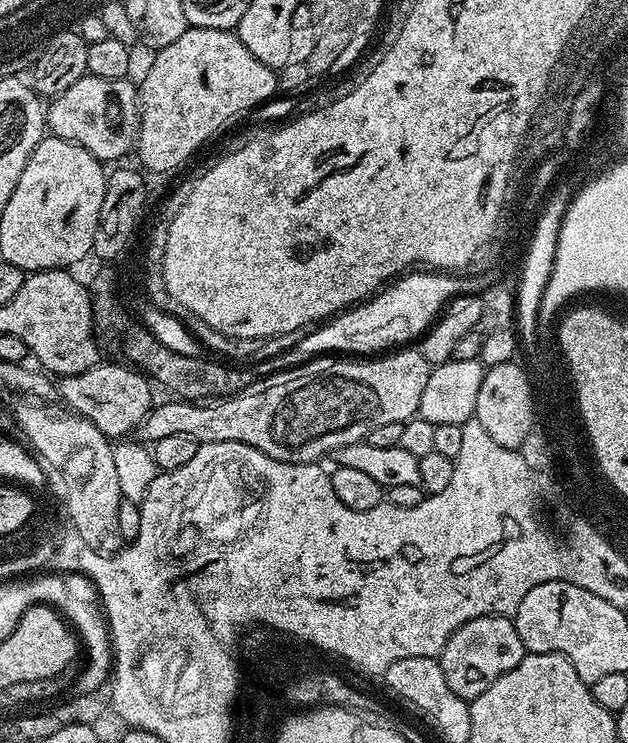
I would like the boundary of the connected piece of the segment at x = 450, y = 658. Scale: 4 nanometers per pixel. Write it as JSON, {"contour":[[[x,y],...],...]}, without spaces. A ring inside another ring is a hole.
{"contour":[[[479,616],[454,630],[438,657],[442,666],[442,674],[446,674],[446,682],[456,696],[471,701],[490,682],[502,678],[506,670],[514,670],[518,662],[526,654],[522,638],[518,638],[515,623],[506,616]]]}

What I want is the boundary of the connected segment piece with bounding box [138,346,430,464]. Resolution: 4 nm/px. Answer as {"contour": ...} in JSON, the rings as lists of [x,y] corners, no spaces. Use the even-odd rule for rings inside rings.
{"contour":[[[404,346],[375,358],[341,358],[336,354],[321,354],[296,367],[271,376],[255,380],[241,392],[223,398],[209,398],[203,402],[193,402],[179,398],[169,399],[169,404],[157,403],[142,421],[138,429],[141,441],[154,442],[170,434],[190,434],[190,438],[201,444],[214,442],[242,442],[262,450],[278,462],[291,464],[314,464],[323,461],[323,456],[335,453],[347,444],[359,444],[378,426],[390,426],[390,422],[403,424],[420,411],[422,390],[426,390],[426,378],[430,366],[422,358],[419,350]]]}

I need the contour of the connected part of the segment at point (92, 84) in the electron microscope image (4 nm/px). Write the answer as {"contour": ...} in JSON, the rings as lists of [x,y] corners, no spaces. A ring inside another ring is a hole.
{"contour":[[[89,75],[78,78],[74,86],[51,97],[46,108],[47,131],[63,140],[73,140],[101,162],[123,161],[120,159],[135,149],[136,136],[140,133],[138,88],[130,81],[128,78],[107,80]]]}

